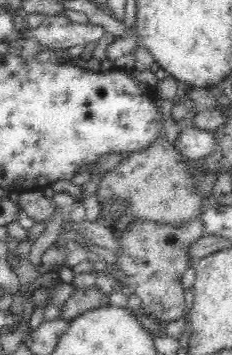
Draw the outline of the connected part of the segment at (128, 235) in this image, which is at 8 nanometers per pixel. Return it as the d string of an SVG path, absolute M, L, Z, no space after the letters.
M195 218L182 226L169 226L167 224L157 224L151 221L132 221L123 231L119 238L121 244L121 255L117 257L119 271L111 275L125 283L131 290L139 296L143 302L142 312L151 314L159 322L169 323L179 320L187 314L185 302L185 289L182 287L182 276L185 271L193 265L194 260L188 255L188 248L199 240L203 235L203 222L201 218Z

